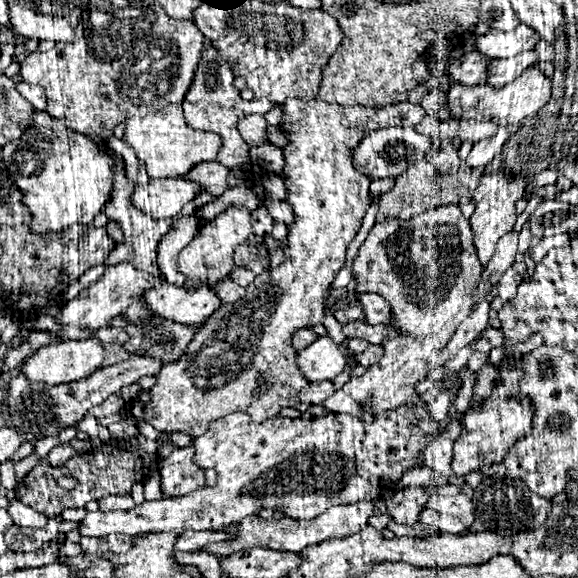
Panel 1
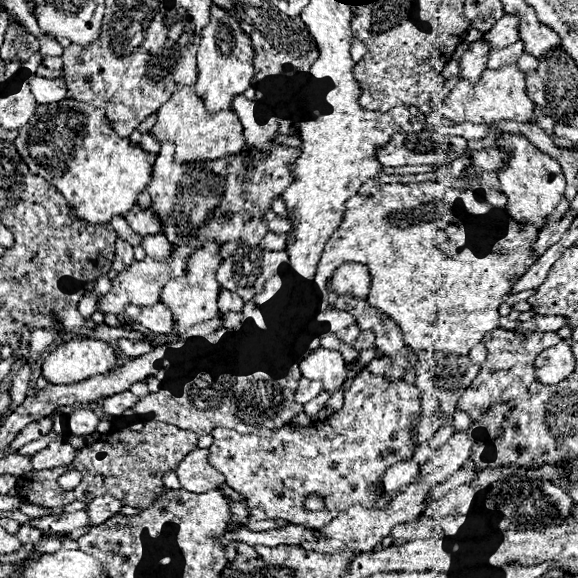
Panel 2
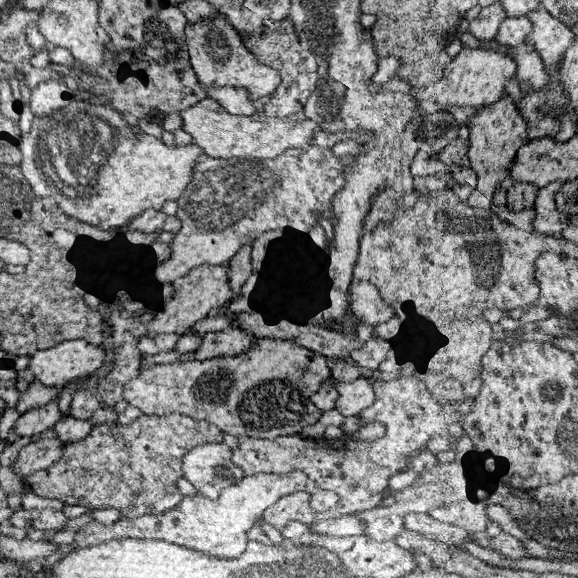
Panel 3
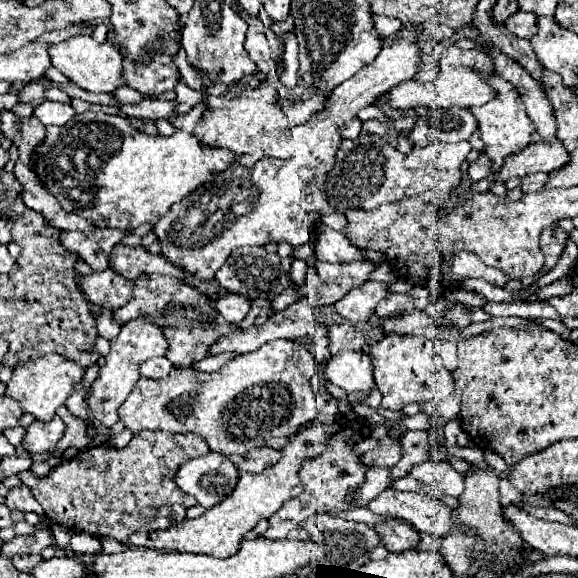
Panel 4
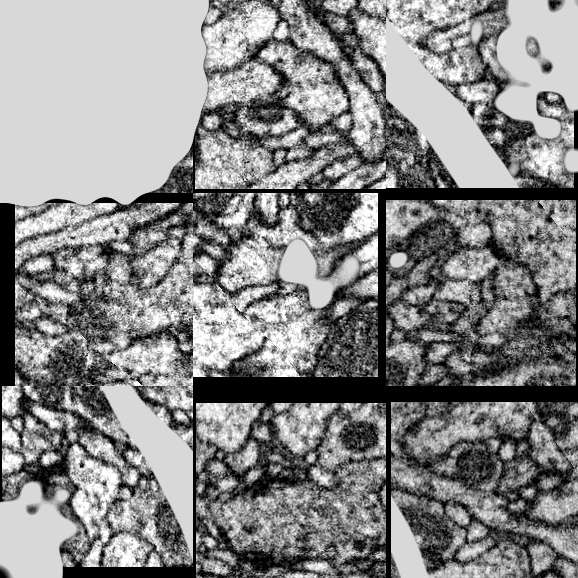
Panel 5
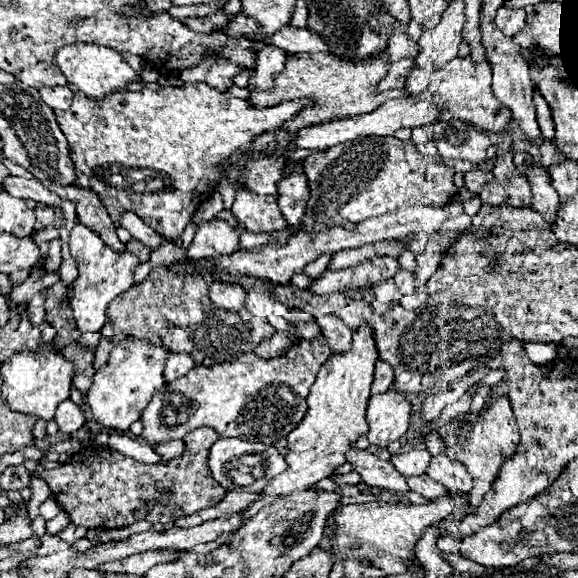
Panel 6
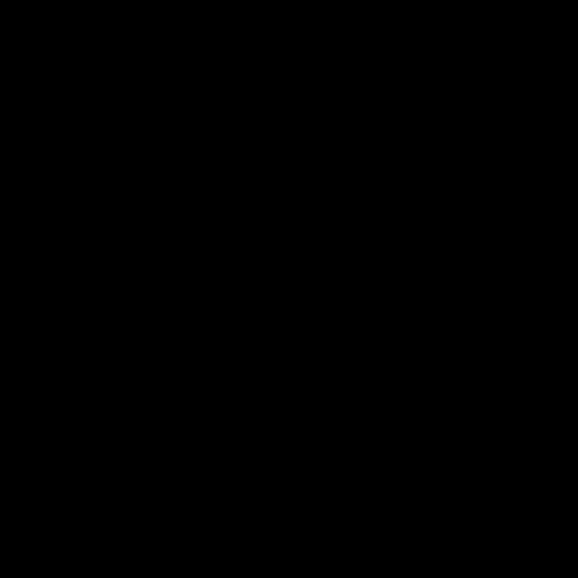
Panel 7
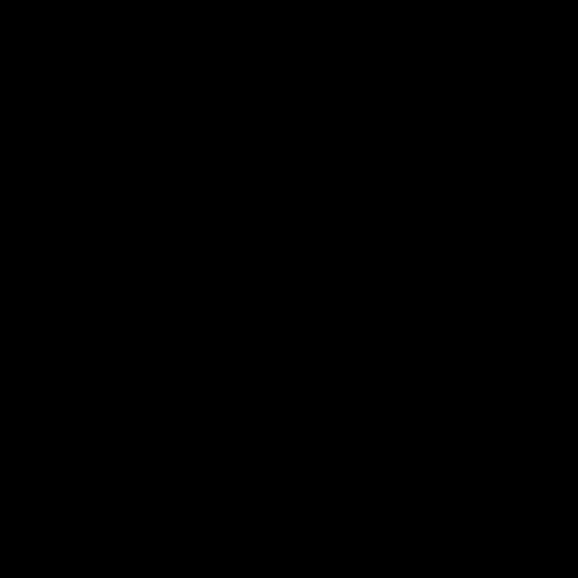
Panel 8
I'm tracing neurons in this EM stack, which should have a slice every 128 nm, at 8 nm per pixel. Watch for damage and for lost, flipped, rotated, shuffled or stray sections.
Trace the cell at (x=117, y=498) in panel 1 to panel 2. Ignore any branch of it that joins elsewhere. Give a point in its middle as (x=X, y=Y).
(x=101, y=508)

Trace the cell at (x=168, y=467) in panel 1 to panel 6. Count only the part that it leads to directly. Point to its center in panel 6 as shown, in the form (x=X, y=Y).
(x=230, y=457)

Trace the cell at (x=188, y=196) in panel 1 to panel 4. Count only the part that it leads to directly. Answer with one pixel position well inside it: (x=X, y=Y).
(x=93, y=248)

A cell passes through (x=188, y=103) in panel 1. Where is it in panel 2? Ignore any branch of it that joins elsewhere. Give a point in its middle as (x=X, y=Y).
(x=225, y=65)

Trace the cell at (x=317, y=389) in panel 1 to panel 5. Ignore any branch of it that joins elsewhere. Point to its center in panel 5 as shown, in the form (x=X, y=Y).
(x=543, y=557)

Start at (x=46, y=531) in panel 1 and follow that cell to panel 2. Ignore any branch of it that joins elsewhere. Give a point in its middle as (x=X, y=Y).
(x=28, y=534)

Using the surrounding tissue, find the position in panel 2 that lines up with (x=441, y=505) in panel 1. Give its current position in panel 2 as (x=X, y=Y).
(x=443, y=506)

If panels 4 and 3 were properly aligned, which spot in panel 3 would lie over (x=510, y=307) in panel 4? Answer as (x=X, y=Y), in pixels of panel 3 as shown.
(x=512, y=332)

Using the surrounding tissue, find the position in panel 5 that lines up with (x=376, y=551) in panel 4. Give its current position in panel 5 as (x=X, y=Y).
(x=405, y=381)

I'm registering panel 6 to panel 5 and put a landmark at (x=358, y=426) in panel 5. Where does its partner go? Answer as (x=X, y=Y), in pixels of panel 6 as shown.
(x=184, y=389)

